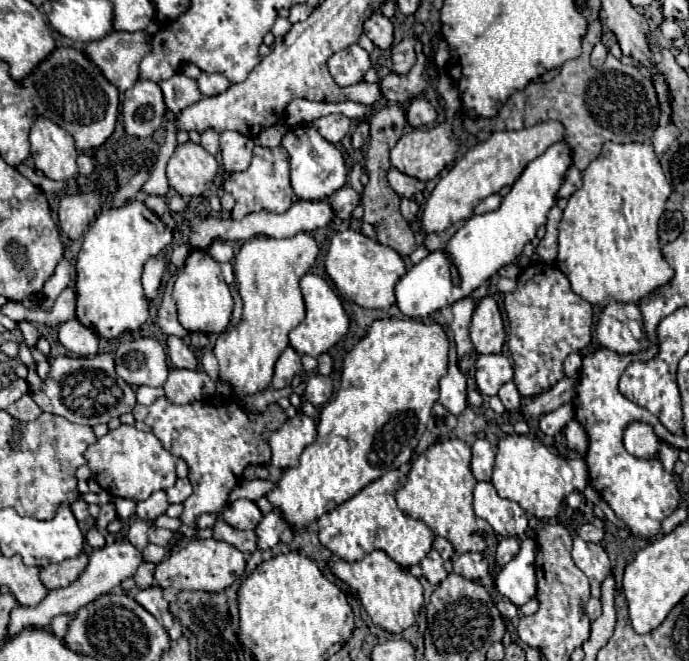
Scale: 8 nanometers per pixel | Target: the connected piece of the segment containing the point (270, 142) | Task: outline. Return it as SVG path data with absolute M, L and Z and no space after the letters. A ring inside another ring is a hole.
M274 125L274 127L268 127L264 129L256 139L254 143L260 145L260 147L278 147L280 145L280 139L282 135L288 131L286 125Z

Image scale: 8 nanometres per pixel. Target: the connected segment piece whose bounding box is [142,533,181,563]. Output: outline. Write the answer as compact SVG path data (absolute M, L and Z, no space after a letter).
M177 533L173 535L172 540L165 547L157 546L149 543L148 546L142 552L142 557L144 561L159 563L165 557L167 552L169 552L172 547L177 543L181 536Z

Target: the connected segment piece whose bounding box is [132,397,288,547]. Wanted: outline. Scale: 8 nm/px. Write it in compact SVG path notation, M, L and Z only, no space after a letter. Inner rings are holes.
M160 397L152 405L134 407L132 415L136 421L144 421L152 427L152 433L162 441L164 449L174 457L180 457L188 463L188 479L194 487L194 493L184 501L182 513L182 535L184 539L176 545L186 545L196 537L194 521L204 513L224 513L228 505L230 491L238 483L242 471L252 465L270 463L270 445L268 439L272 431L278 431L286 423L286 411L278 403L270 403L262 413L246 411L238 399L226 401L194 401L188 405L174 405L168 399ZM234 475L234 477L232 477Z

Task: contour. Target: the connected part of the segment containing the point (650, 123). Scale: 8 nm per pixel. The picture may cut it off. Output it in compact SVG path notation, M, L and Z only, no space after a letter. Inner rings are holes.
M592 21L588 33L582 41L582 55L564 63L560 73L548 81L534 81L524 91L518 91L501 107L493 118L464 119L464 129L472 135L478 131L519 130L530 127L530 117L534 121L556 119L568 129L568 145L572 149L572 159L578 171L584 171L592 159L596 159L606 141L614 143L648 143L658 127L660 105L656 89L650 77L644 79L642 71L634 65L624 65L612 53L608 53L606 63L600 69L590 65L590 49L600 41L602 25ZM640 71L640 77L638 77Z

